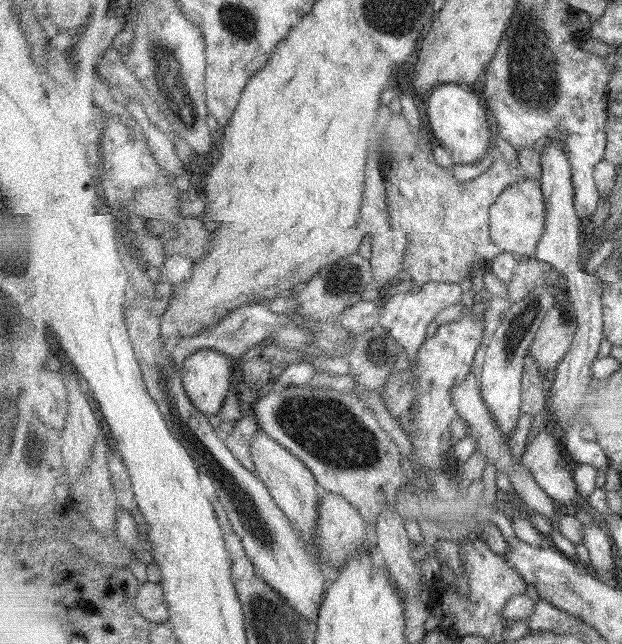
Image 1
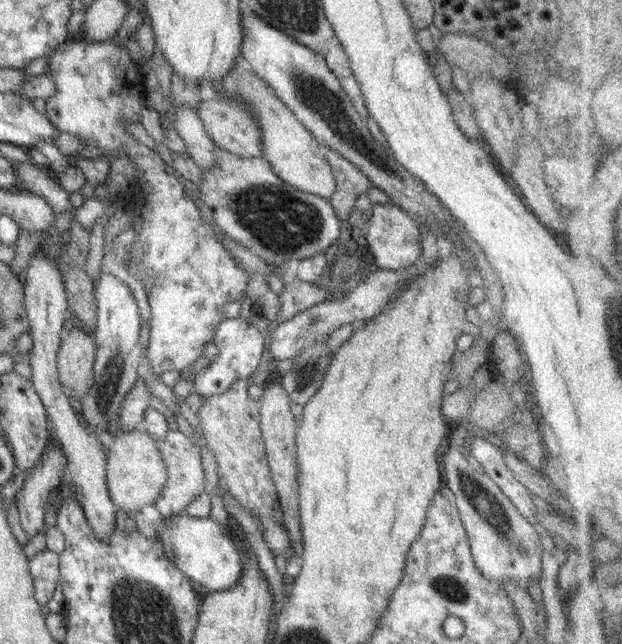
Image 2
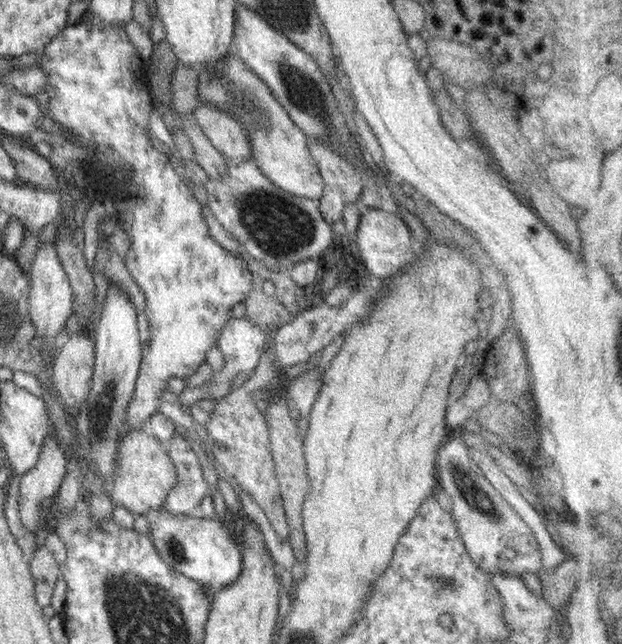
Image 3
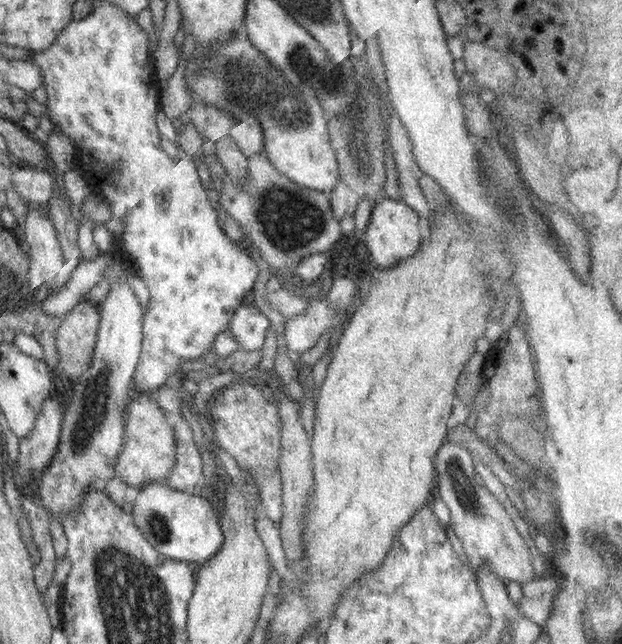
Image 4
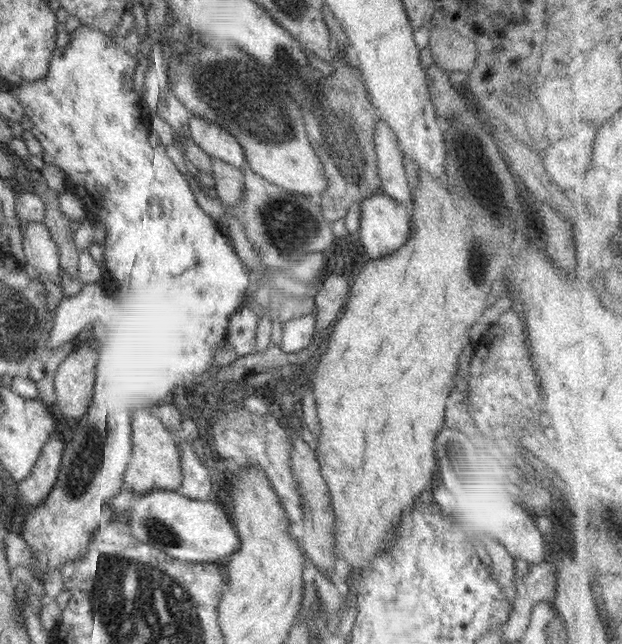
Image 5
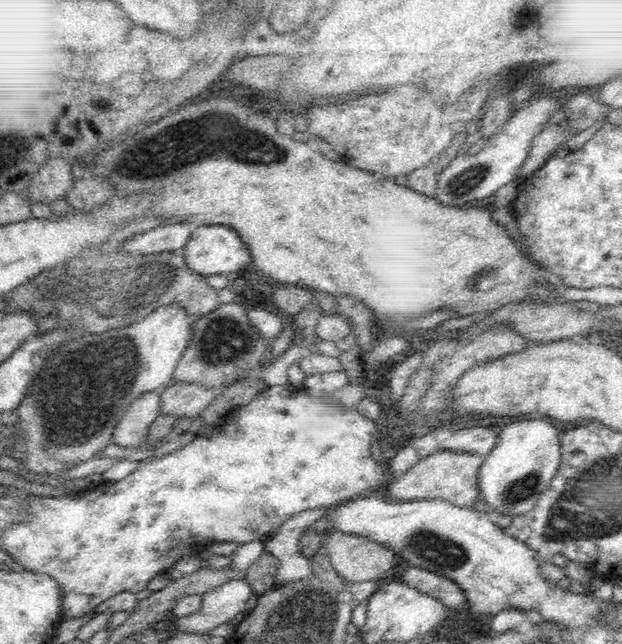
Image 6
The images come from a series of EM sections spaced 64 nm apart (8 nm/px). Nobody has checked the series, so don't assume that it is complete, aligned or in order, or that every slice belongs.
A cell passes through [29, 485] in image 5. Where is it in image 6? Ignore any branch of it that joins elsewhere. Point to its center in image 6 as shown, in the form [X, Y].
[428, 581]

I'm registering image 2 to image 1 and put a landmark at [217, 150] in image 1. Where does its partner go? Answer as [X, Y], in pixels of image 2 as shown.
[438, 463]

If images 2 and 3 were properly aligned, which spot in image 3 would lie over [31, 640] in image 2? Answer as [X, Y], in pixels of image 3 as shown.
[30, 642]

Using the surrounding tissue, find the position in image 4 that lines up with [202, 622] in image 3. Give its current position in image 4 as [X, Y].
[182, 603]

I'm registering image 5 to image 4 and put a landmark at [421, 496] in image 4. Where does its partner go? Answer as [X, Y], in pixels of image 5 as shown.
[427, 482]

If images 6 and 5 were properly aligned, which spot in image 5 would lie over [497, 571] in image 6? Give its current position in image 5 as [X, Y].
[58, 532]

